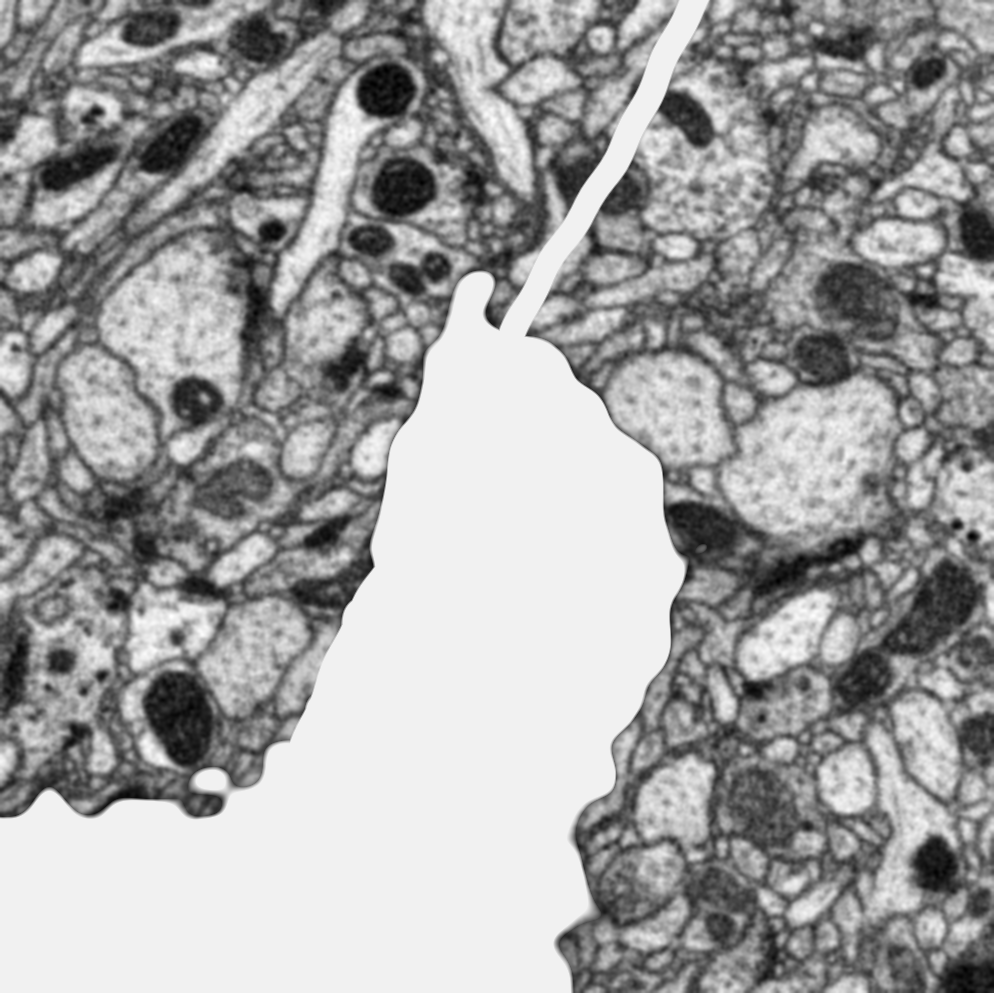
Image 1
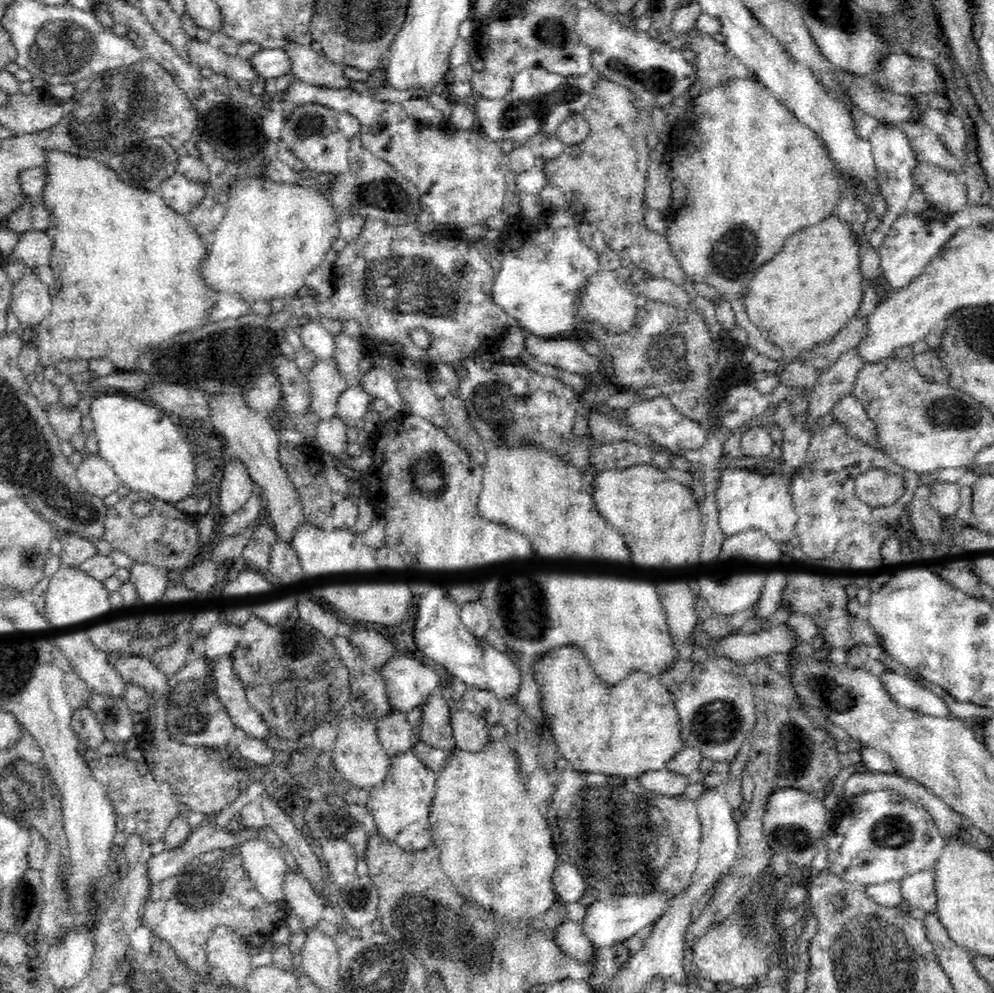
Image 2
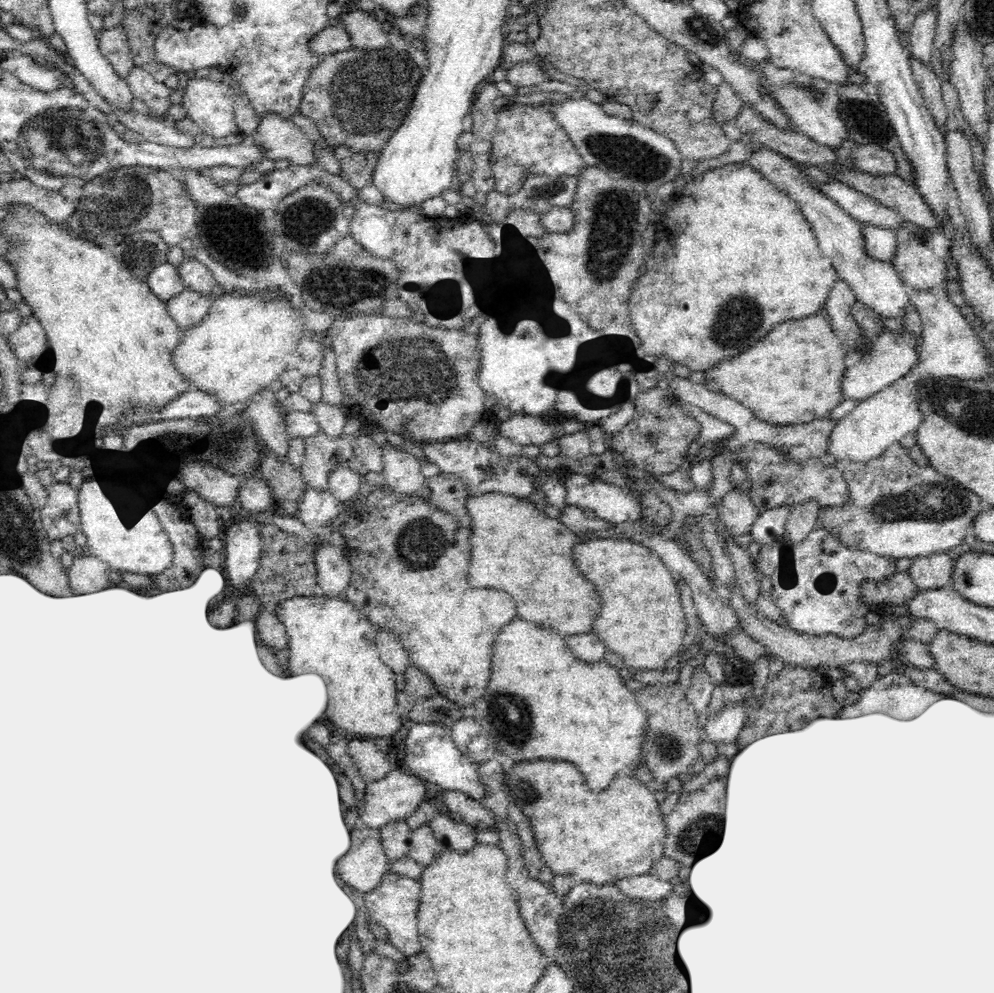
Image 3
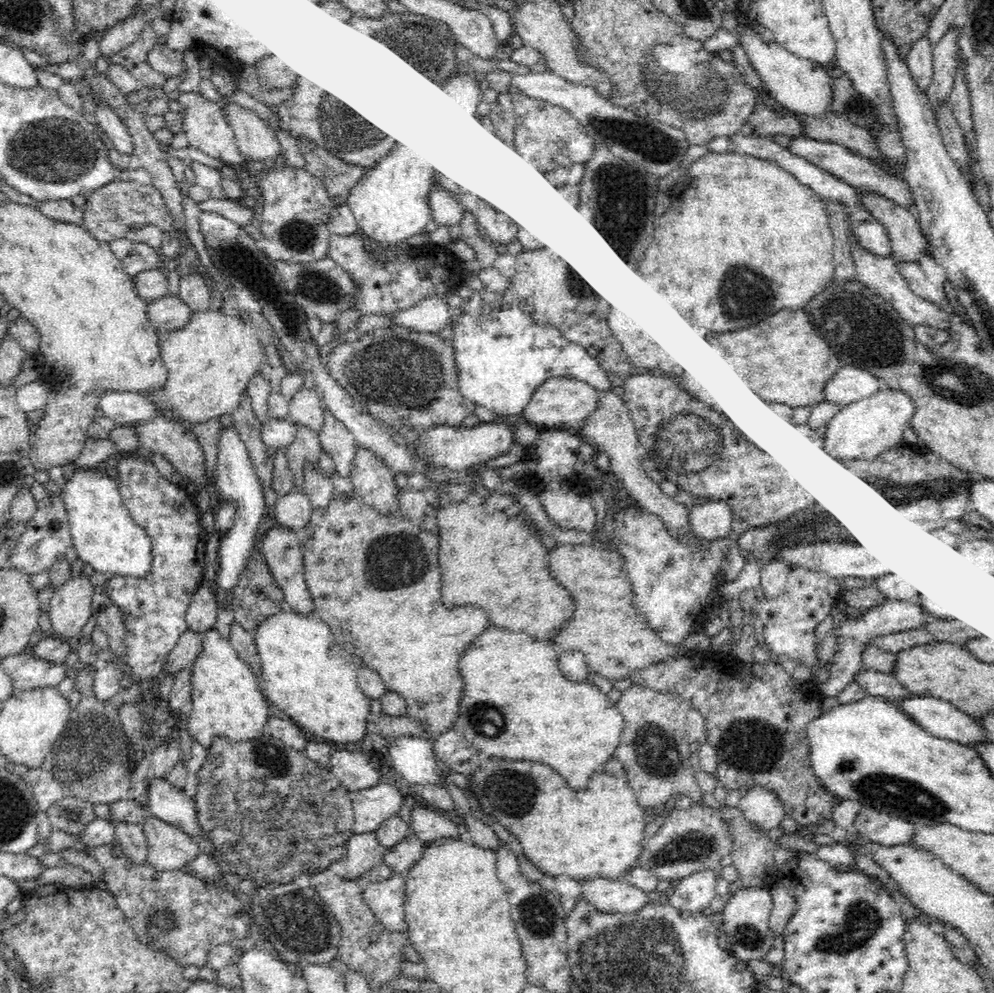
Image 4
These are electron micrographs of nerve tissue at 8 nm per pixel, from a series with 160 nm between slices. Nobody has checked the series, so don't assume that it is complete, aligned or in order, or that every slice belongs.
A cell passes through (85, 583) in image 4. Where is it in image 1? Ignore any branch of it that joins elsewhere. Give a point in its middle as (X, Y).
(839, 640)

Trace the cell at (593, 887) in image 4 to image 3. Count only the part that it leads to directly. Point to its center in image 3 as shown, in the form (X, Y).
(648, 888)

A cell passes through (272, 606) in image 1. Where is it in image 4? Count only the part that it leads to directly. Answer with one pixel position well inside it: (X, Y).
(620, 642)

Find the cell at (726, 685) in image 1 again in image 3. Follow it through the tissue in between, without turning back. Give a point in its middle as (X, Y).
(243, 549)

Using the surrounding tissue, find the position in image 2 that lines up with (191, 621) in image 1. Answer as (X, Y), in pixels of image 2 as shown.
(736, 495)

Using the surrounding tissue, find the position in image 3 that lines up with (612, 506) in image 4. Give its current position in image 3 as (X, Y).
(621, 495)

